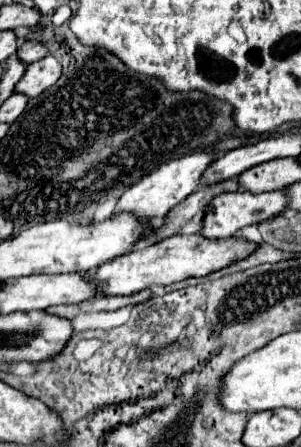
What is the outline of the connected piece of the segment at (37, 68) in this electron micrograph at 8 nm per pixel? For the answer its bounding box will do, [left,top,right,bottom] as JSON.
[16,54,62,98]

